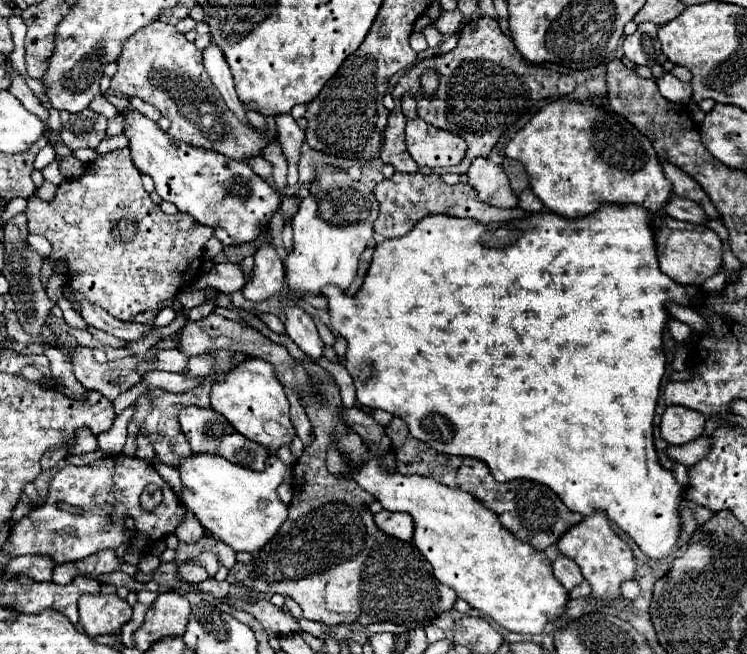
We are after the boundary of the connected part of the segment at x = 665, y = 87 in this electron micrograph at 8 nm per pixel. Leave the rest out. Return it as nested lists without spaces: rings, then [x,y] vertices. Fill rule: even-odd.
[[[664,73],[662,77],[658,77],[656,85],[658,85],[662,97],[666,97],[672,103],[688,103],[692,97],[690,83],[682,83],[680,79],[672,77],[672,73]]]

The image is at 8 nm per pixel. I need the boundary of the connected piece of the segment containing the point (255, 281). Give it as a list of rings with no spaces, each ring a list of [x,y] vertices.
[[[264,243],[254,255],[254,269],[242,287],[242,293],[252,303],[262,303],[280,295],[284,287],[284,265],[272,243]]]

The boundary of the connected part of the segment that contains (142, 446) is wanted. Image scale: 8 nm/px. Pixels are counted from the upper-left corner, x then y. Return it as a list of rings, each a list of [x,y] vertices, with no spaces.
[[[138,435],[138,449],[136,449],[136,457],[146,461],[146,463],[152,463],[154,459],[154,449],[150,449],[150,443]]]

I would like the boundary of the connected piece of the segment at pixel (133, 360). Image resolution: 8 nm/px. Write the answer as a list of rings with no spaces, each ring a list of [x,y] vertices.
[[[76,347],[72,353],[72,365],[76,379],[86,389],[96,389],[108,395],[110,401],[114,401],[120,393],[128,391],[132,385],[140,382],[140,363],[156,363],[156,357],[124,357],[118,361],[98,363],[92,357],[92,351],[86,347]]]

